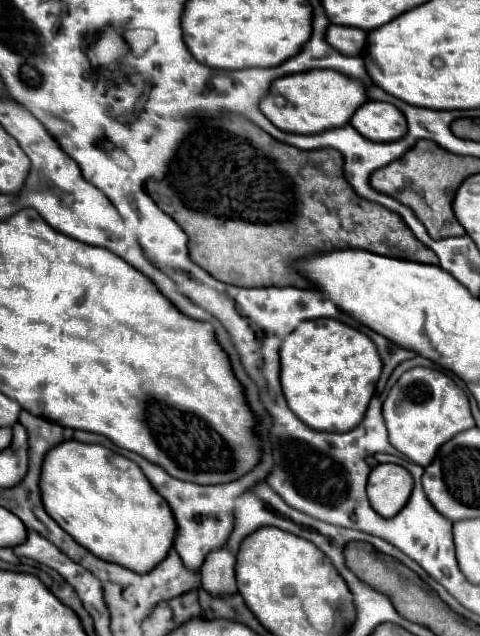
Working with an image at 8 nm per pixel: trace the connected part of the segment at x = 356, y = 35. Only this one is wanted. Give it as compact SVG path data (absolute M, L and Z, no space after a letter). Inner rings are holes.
M330 25L326 31L326 41L344 55L360 55L366 47L366 31L344 25Z

